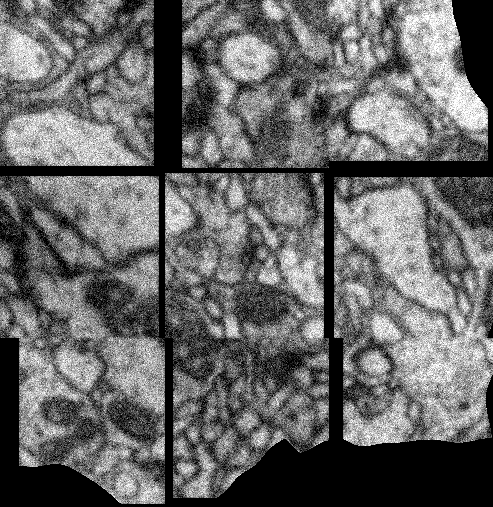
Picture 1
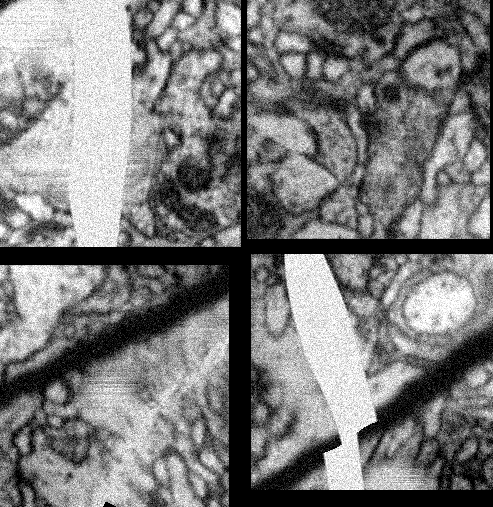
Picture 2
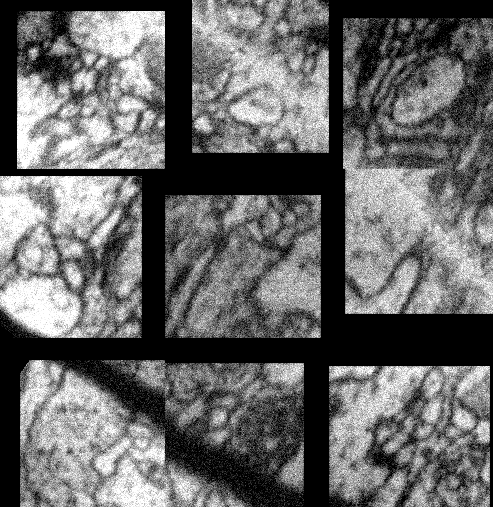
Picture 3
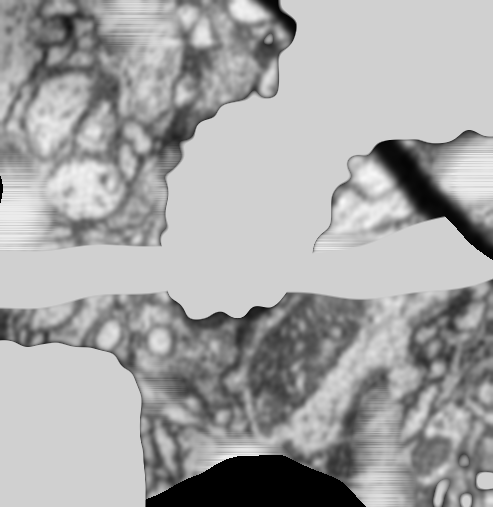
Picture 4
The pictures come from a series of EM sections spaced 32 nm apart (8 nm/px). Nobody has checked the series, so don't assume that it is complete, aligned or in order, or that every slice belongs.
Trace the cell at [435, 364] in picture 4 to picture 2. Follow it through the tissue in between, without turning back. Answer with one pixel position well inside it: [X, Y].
[166, 42]

